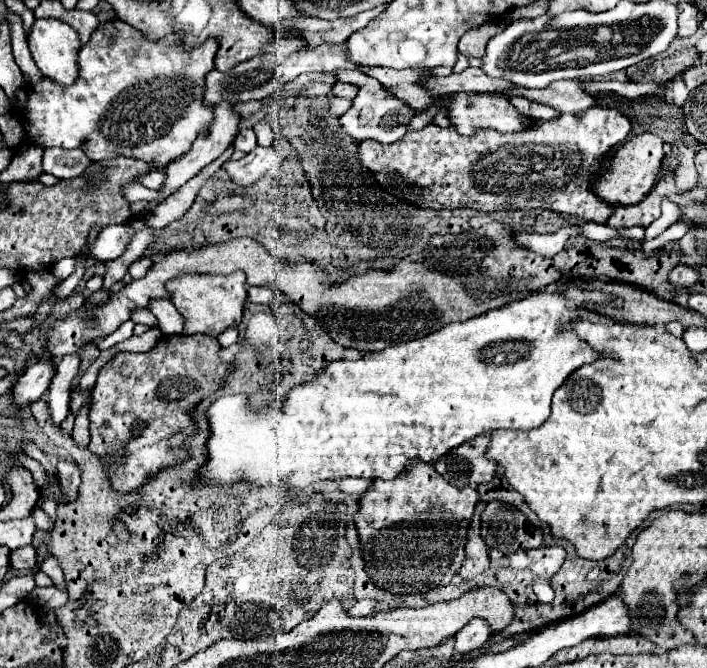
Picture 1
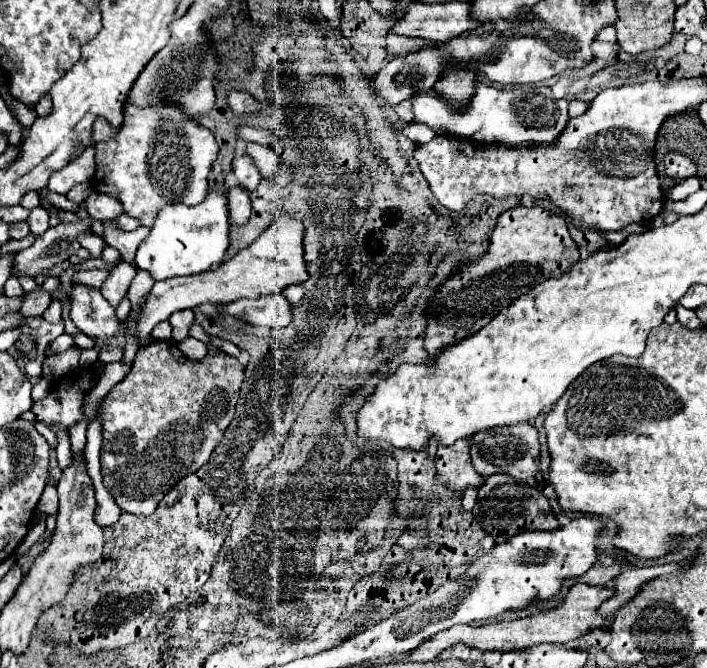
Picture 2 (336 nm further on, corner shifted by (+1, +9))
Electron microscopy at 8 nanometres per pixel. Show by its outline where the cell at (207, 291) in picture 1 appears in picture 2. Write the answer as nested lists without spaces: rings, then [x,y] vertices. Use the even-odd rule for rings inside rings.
[[[283,293],[279,295],[265,295],[259,299],[241,299],[229,305],[233,313],[237,313],[237,305],[245,313],[245,321],[251,325],[265,325],[271,329],[281,329],[291,323],[293,305],[287,301]]]

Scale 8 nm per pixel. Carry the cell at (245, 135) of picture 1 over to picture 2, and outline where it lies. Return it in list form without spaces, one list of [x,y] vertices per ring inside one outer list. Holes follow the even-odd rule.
[[[245,153],[237,155],[233,159],[233,173],[235,173],[237,181],[239,181],[239,187],[243,187],[247,193],[251,193],[261,181],[257,167],[251,163],[251,159]]]

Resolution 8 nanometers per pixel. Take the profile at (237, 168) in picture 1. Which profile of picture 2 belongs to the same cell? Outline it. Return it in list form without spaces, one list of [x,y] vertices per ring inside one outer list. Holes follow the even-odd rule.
[[[241,187],[229,189],[229,219],[231,219],[231,223],[241,227],[249,221],[249,217],[251,217],[249,193],[243,191]]]

